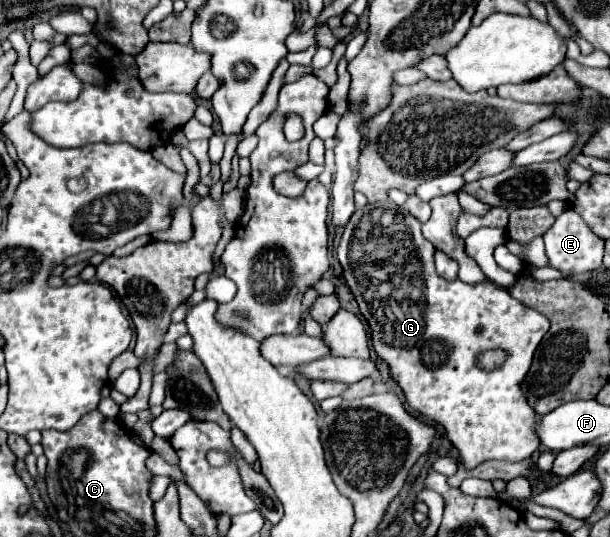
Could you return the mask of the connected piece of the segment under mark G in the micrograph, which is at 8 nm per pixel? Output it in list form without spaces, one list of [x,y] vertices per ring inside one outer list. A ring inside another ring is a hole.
[[[393,202],[367,204],[355,210],[347,222],[337,246],[337,258],[343,266],[343,278],[359,304],[359,312],[369,324],[373,350],[389,366],[391,376],[405,392],[407,404],[431,422],[443,426],[447,440],[465,458],[465,468],[473,470],[487,460],[521,462],[531,458],[539,440],[533,436],[537,414],[521,396],[519,384],[529,370],[535,348],[549,330],[549,320],[513,300],[509,292],[489,280],[479,284],[465,284],[461,280],[445,280],[435,272],[435,248],[421,234],[421,222],[415,220],[405,208]],[[489,348],[509,350],[511,356],[499,370],[483,372],[471,368],[471,360]]]

